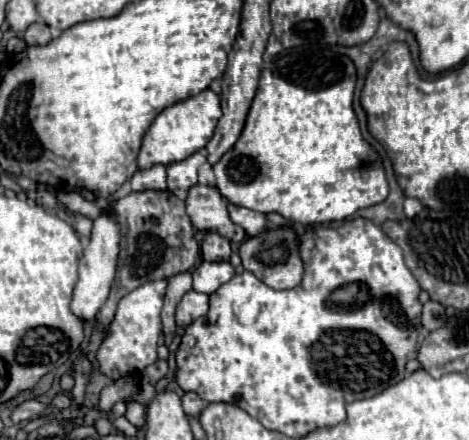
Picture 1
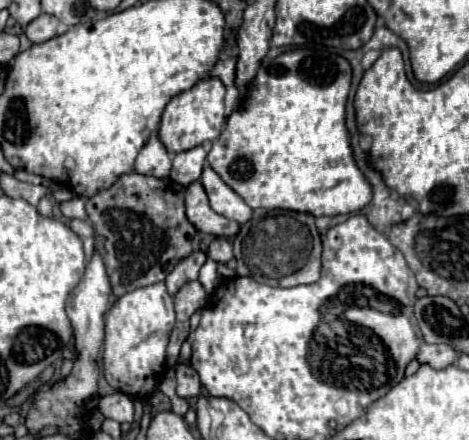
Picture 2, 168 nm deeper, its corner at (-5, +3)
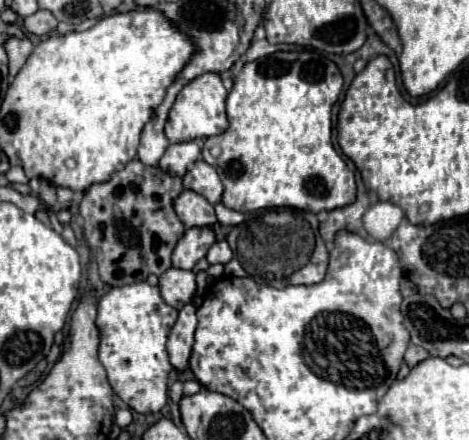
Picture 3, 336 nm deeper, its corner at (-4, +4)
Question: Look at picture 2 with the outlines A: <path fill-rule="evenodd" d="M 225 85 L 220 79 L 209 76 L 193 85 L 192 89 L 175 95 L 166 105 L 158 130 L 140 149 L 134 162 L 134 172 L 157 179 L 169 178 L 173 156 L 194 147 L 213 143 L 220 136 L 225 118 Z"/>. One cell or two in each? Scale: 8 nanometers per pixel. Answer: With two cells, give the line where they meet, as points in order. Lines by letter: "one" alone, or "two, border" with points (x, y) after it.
A: two, border (156, 133), (165, 150), (172, 156)

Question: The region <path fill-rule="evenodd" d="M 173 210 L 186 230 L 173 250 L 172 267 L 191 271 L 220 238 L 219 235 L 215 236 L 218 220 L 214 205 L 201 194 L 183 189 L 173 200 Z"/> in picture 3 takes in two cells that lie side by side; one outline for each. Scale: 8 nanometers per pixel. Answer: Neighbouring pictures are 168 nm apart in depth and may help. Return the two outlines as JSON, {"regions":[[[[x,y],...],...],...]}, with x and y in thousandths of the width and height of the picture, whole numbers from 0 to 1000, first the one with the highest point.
{"regions":[[[[390,430],[375,455],[369,455],[369,477],[397,520],[433,514],[458,516],[465,509],[456,466],[412,432]]],[[[446,514],[397,520],[369,568],[367,607],[407,616],[439,582],[446,561],[469,541],[467,534],[458,536],[461,523]]]]}

